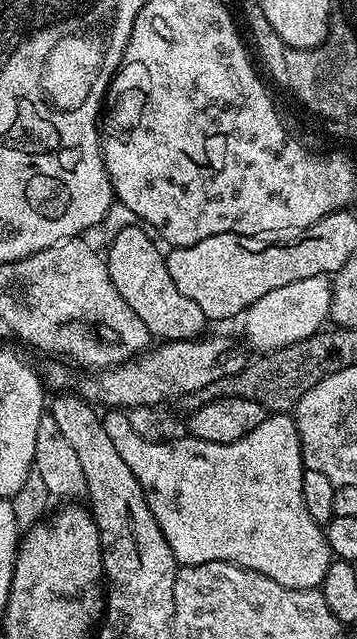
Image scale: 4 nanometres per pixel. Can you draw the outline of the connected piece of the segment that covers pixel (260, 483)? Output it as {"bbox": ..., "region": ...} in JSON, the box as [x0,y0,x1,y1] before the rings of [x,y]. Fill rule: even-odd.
{"bbox":[103,408,334,587],"region":[[[109,408],[103,418],[106,435],[110,435],[126,467],[134,471],[134,479],[138,479],[146,503],[181,566],[229,561],[231,565],[258,571],[274,579],[274,583],[282,583],[282,587],[319,587],[334,558],[324,538],[324,529],[310,519],[306,499],[302,499],[305,467],[296,419],[291,412],[269,415],[258,428],[229,445],[210,443],[191,435],[183,435],[177,441],[147,441],[130,427],[125,410]]]}

